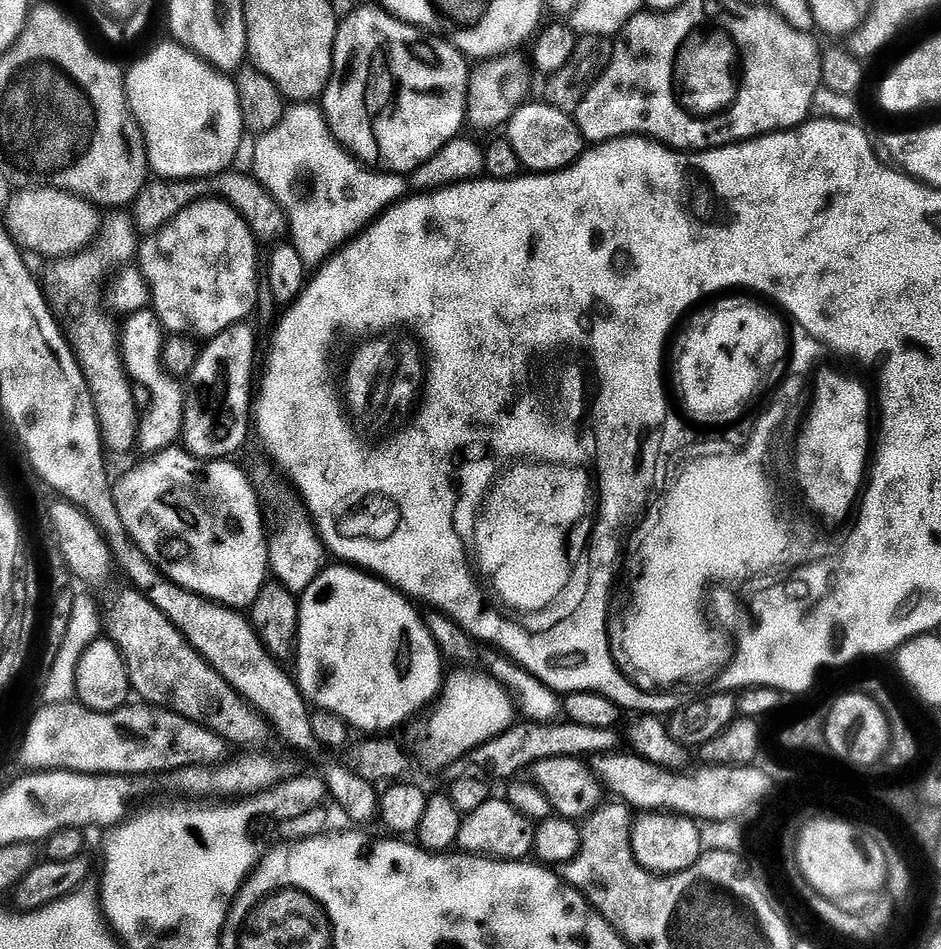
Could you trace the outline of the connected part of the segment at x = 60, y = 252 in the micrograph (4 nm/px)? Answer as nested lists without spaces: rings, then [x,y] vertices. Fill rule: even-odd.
[[[28,186],[13,191],[6,203],[8,209],[4,212],[3,223],[17,248],[28,254],[33,252],[36,256],[49,256],[52,262],[83,251],[93,241],[102,220],[89,201],[60,188]]]

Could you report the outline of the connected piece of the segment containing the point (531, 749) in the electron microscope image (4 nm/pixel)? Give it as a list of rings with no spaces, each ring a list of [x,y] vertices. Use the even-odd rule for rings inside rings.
[[[535,722],[521,723],[520,737],[512,740],[511,731],[504,732],[495,740],[480,745],[484,752],[485,769],[490,770],[493,777],[512,776],[519,768],[535,765],[537,760],[574,756],[577,758],[593,758],[611,753],[617,746],[613,729],[594,730],[590,726],[578,726],[571,722],[553,722],[551,724],[537,724]],[[496,775],[496,776],[495,776]]]

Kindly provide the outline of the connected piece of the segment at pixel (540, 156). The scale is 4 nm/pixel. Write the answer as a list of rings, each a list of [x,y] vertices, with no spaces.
[[[547,102],[528,103],[521,103],[506,125],[506,138],[510,146],[514,146],[514,154],[518,154],[521,165],[532,174],[551,174],[572,167],[586,151],[584,135],[575,119]]]

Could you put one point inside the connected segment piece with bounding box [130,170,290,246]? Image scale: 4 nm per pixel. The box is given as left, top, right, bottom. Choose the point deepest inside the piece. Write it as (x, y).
(157, 204)

